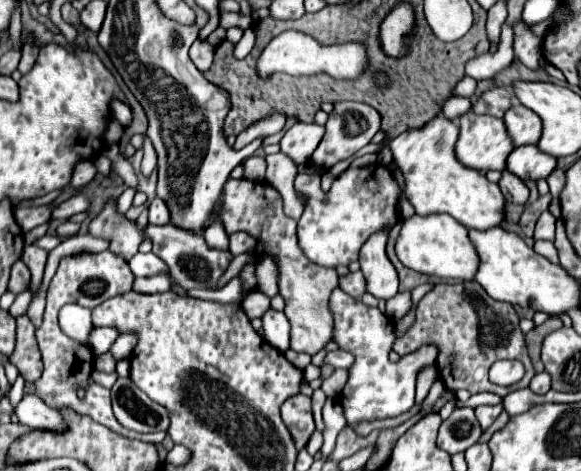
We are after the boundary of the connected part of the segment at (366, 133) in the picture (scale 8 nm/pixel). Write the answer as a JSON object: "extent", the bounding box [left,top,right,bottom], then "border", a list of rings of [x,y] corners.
{"extent":[311,102,381,170],"border":[[[337,102],[335,110],[329,114],[329,120],[325,124],[325,136],[317,150],[311,156],[311,162],[317,164],[321,170],[329,170],[341,160],[353,158],[363,146],[371,142],[371,138],[381,128],[381,116],[375,108],[363,104],[363,102]]]}

